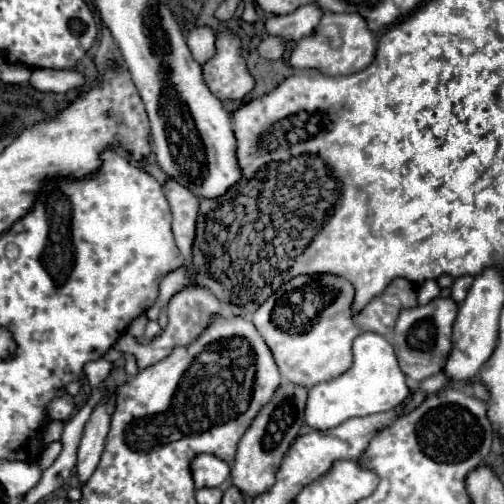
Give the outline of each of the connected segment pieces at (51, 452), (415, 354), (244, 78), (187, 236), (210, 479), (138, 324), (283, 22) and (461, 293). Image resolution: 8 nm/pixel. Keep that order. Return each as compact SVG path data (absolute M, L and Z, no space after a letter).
M54 441L54 443L46 445L46 449L44 449L42 457L40 457L40 467L48 469L56 461L56 457L60 455L60 451L62 451L62 443L60 441Z
M442 297L430 301L428 305L400 311L400 317L394 327L392 347L396 351L400 369L404 371L406 377L410 377L412 381L424 381L442 371L446 355L450 351L450 335L456 311L458 305L452 299L442 299Z
M230 33L216 37L216 55L202 65L202 71L204 81L218 99L242 101L254 87L254 79L240 53L240 41Z
M168 177L164 183L164 195L172 211L172 233L176 237L176 245L182 251L184 259L190 261L190 247L194 241L196 229L196 213L198 213L198 199L184 187L180 181Z
M198 455L192 461L192 477L198 489L220 487L230 477L230 467L214 455Z
M140 315L140 317L136 317L136 319L130 323L130 327L128 327L128 333L130 333L132 337L142 337L142 335L144 335L144 327L146 327L146 323L148 323L146 315Z
M310 3L310 5L304 5L304 7L296 9L294 13L268 17L266 19L266 31L268 31L268 35L286 39L290 43L290 49L292 49L302 37L312 35L320 17L322 17L320 7Z
M464 275L464 277L454 279L454 285L452 285L452 299L454 299L458 305L464 301L464 297L466 297L466 293L468 293L472 281L474 281L474 277L470 277L470 275Z

